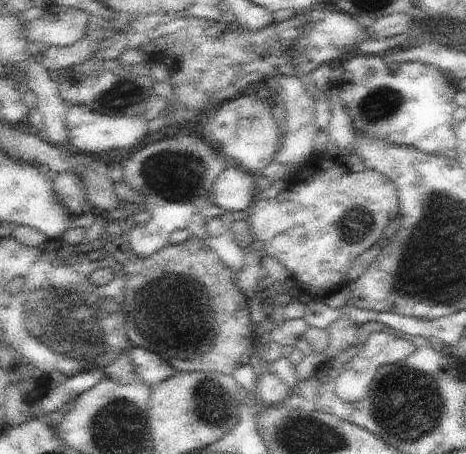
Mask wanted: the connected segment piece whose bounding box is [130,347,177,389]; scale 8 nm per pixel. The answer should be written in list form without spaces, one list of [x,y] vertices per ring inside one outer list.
[[[132,347],[130,356],[134,368],[143,381],[152,389],[167,378],[172,378],[177,373],[175,368],[163,361],[157,354],[142,347]]]

